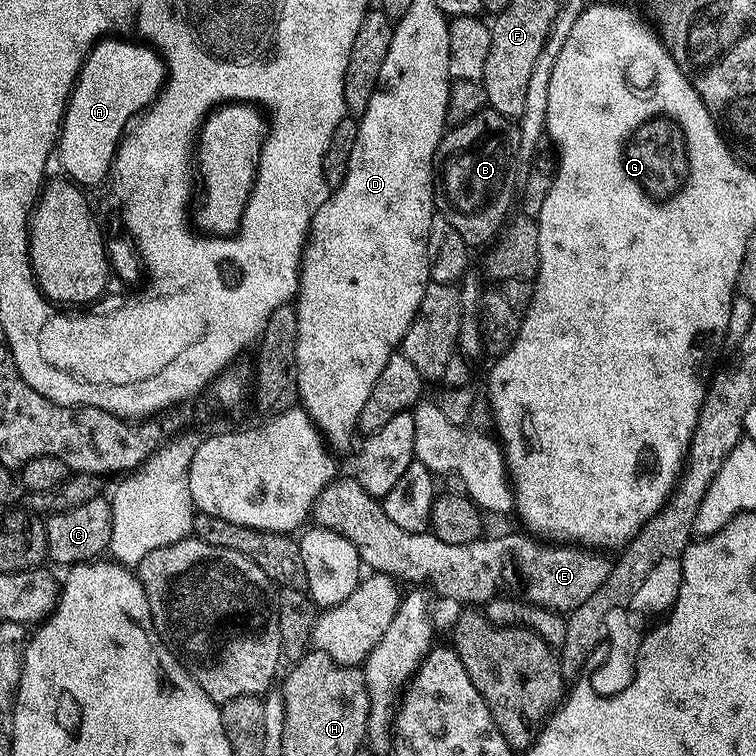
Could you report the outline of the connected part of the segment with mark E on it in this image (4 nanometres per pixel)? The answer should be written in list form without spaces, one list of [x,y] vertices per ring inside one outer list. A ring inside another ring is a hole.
[[[338,478],[334,480],[319,499],[316,500],[314,509],[314,520],[319,527],[329,528],[338,534],[346,542],[350,542],[358,550],[361,565],[372,572],[381,572],[395,578],[397,581],[404,580],[428,580],[432,576],[432,584],[448,600],[457,600],[460,606],[483,606],[497,595],[500,580],[512,580],[517,576],[520,584],[525,588],[527,599],[533,604],[543,608],[555,608],[561,614],[567,614],[572,609],[582,606],[602,582],[610,574],[613,566],[611,559],[607,560],[603,551],[592,546],[581,546],[576,542],[545,542],[532,534],[525,534],[523,531],[512,532],[509,536],[496,536],[493,540],[481,538],[469,544],[451,544],[442,542],[431,531],[407,532],[402,526],[390,522],[386,518],[386,510],[383,503],[377,497],[372,496],[355,478]]]

